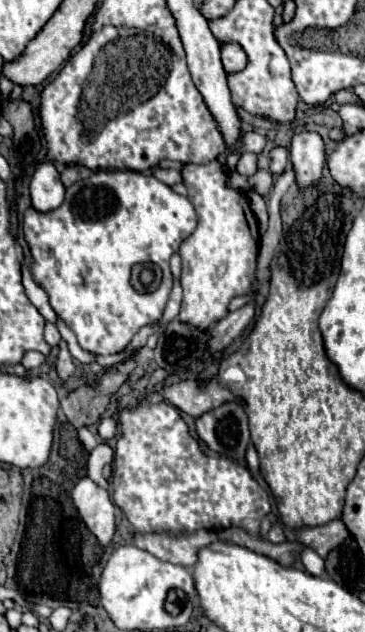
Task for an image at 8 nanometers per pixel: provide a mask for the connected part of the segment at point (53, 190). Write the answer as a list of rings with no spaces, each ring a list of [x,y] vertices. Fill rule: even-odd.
[[[39,163],[31,177],[31,201],[35,211],[49,213],[57,209],[65,199],[65,187],[53,163]]]

